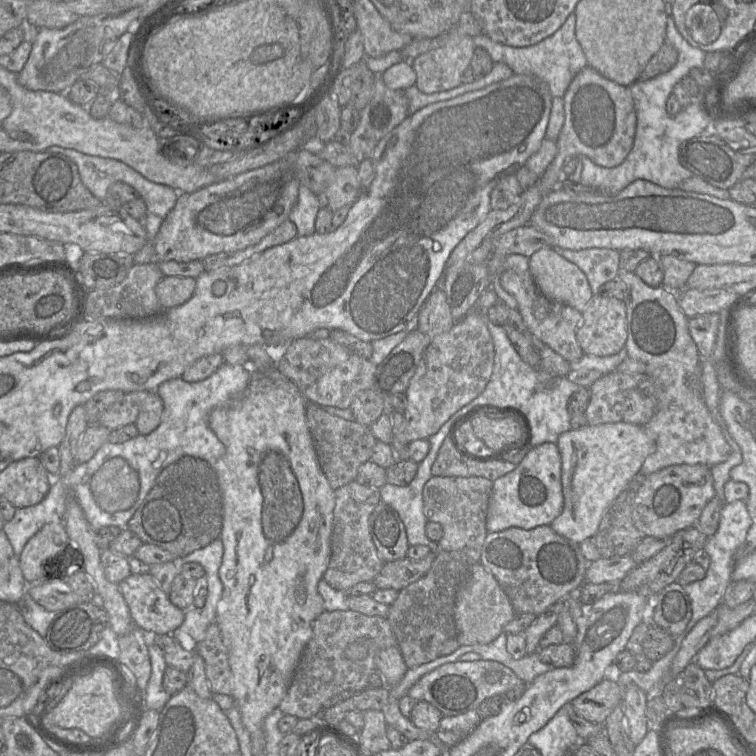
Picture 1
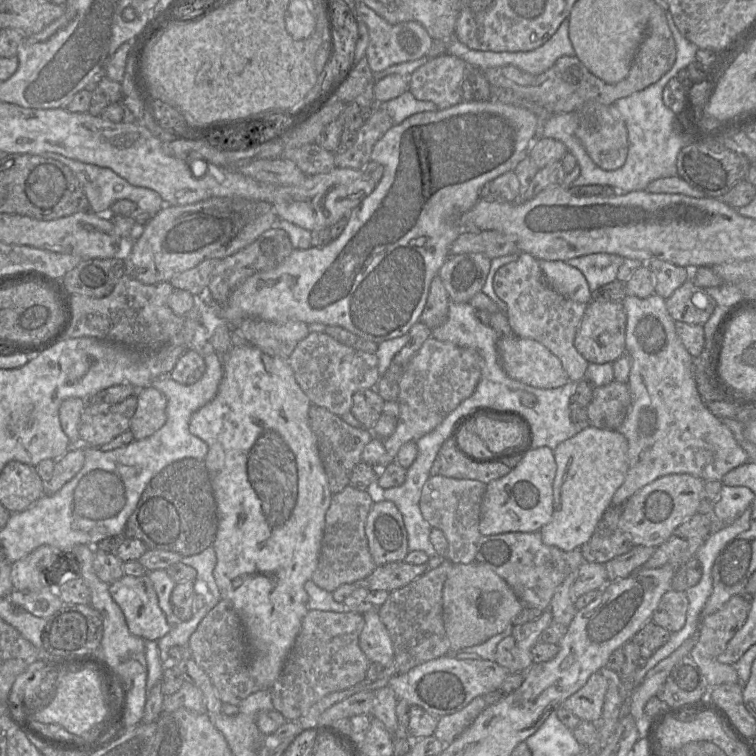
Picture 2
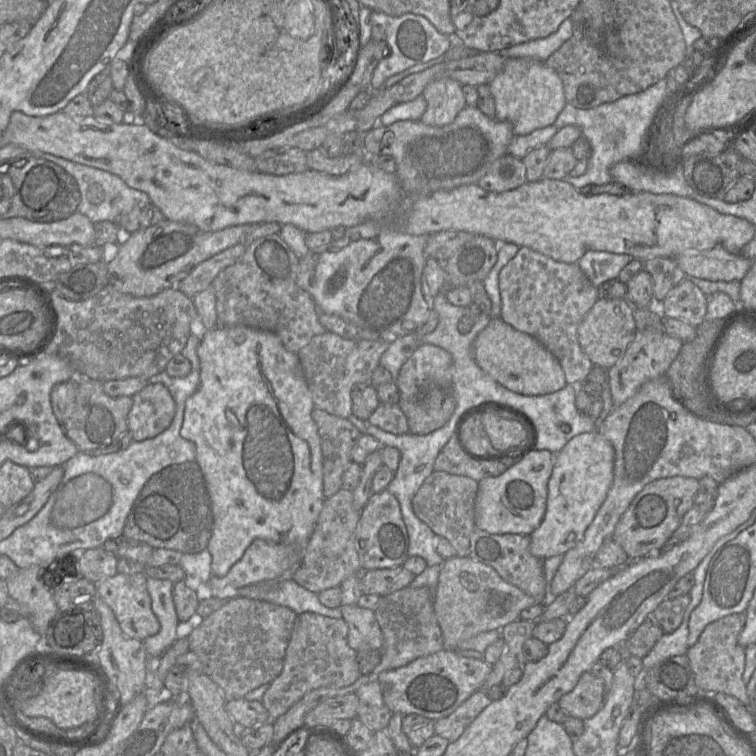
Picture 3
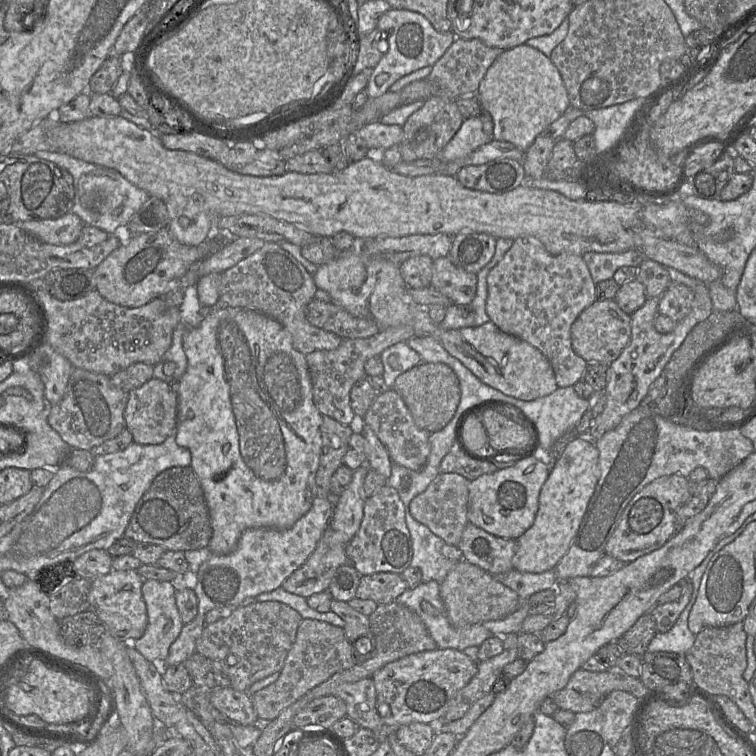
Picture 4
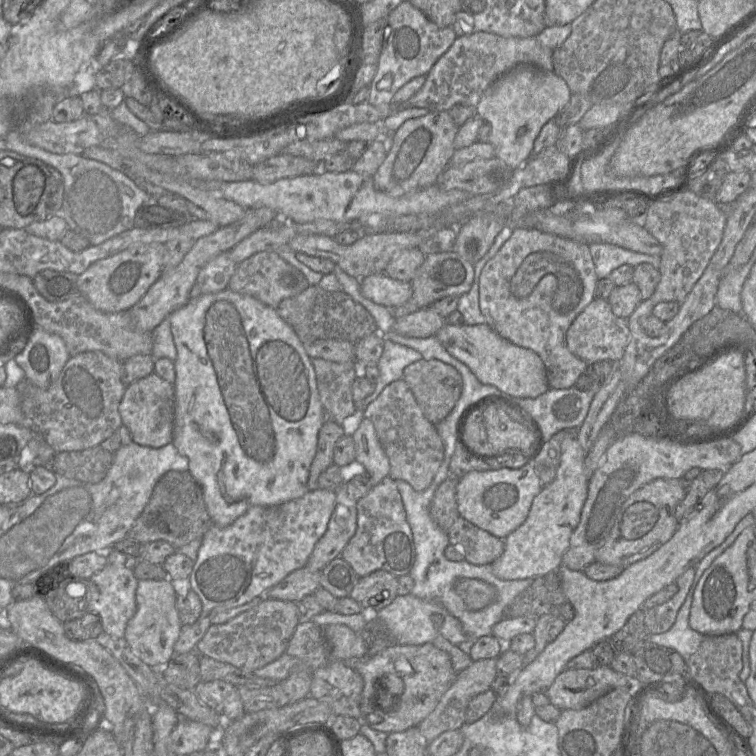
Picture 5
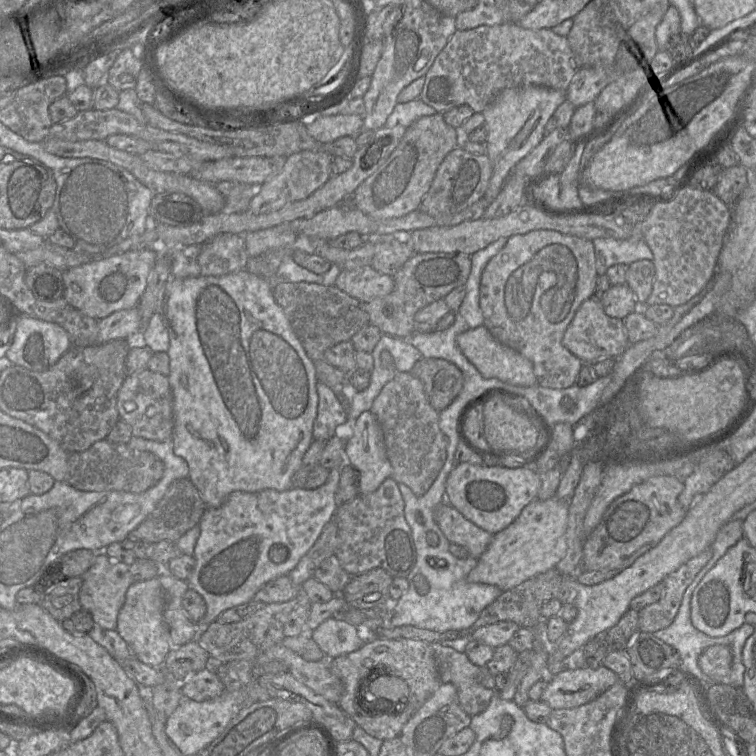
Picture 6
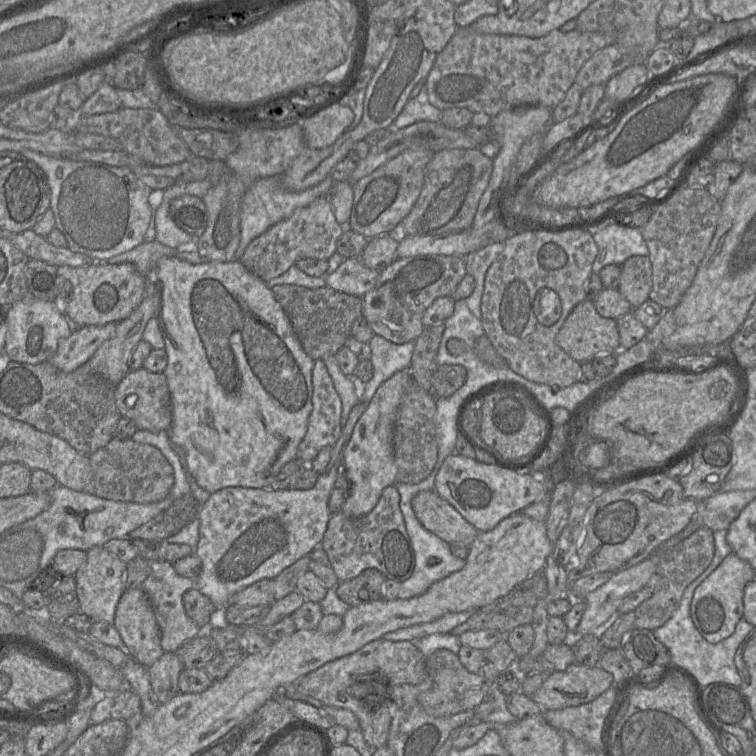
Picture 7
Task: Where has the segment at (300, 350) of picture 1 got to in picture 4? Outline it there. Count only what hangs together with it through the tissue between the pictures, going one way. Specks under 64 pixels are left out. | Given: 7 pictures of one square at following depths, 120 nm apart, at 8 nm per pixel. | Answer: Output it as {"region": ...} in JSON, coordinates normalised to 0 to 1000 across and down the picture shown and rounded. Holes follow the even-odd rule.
{"region":[[[544,431],[513,433],[485,447],[456,447],[439,463],[417,463],[403,470],[413,507],[414,532],[421,544],[451,561],[460,562],[468,552],[463,536],[464,512],[483,499],[481,481],[493,472],[501,471],[511,460],[526,452],[548,446]]]}

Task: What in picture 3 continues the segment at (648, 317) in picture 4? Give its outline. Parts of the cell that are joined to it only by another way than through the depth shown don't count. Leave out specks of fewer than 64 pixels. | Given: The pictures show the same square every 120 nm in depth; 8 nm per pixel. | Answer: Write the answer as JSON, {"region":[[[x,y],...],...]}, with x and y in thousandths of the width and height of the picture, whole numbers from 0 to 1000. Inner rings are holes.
{"region":[[[841,435],[840,443],[825,470],[810,485],[803,488],[804,508],[811,537],[819,537],[832,528],[853,505],[880,499],[880,495],[898,468],[905,452],[885,444],[876,437]]]}

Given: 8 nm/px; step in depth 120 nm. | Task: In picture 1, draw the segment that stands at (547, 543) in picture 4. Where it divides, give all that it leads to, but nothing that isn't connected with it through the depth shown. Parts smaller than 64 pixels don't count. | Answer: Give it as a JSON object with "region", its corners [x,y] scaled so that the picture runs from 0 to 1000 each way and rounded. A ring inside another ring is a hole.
{"region":[[[828,558],[802,560],[745,571],[735,586],[742,602],[745,673],[728,697],[741,709],[767,720],[791,701],[798,680],[833,635],[847,623],[852,608],[866,597],[866,585],[852,563]]]}

